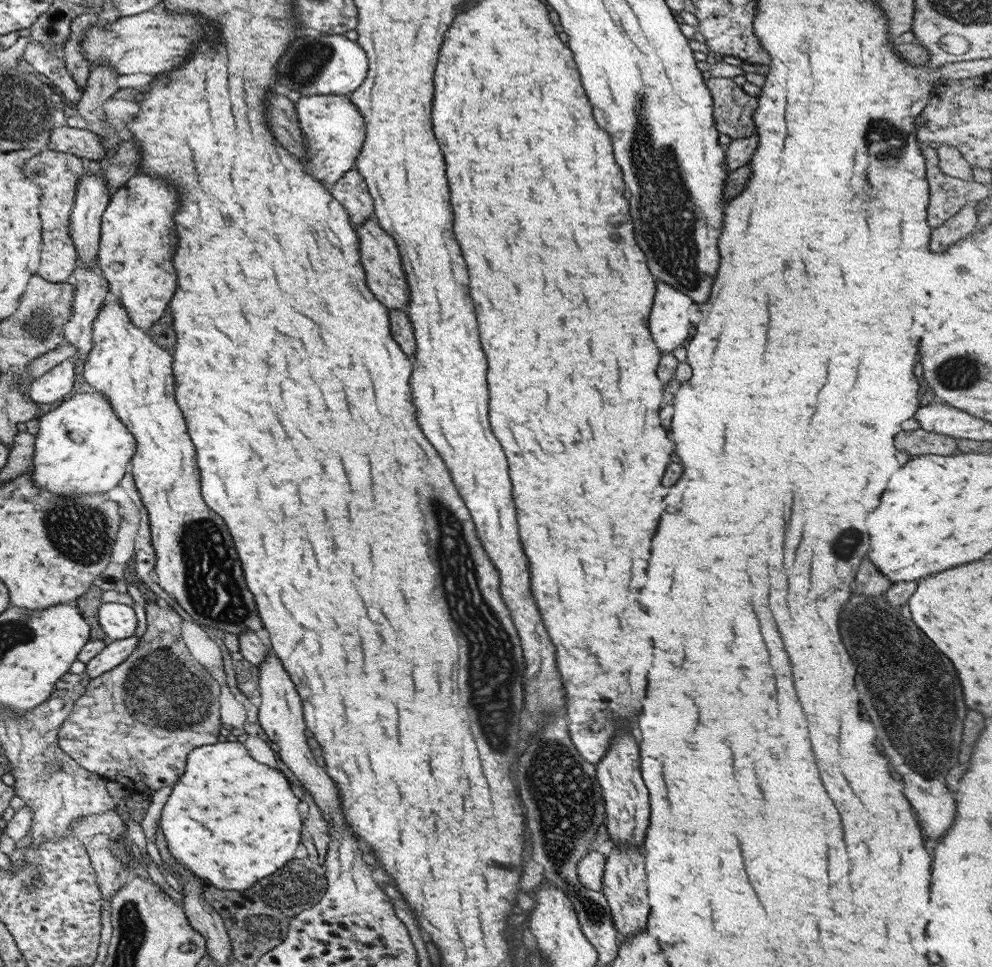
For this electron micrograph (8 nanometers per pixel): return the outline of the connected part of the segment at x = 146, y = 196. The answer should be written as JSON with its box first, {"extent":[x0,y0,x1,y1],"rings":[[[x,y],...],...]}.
{"extent":[97,172,178,330],"rings":[[[139,172],[110,196],[102,215],[97,264],[109,291],[120,300],[132,324],[144,330],[164,314],[176,290],[172,268],[176,248],[172,216],[178,206],[176,200],[176,192],[162,178]]]}

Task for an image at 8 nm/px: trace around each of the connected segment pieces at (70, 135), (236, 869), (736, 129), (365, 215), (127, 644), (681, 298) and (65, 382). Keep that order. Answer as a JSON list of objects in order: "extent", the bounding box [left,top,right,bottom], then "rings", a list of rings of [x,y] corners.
[{"extent":[47,125,109,163],"rings":[[[68,125],[52,129],[47,148],[75,154],[85,161],[99,160],[104,163],[109,158],[98,134],[94,134],[86,128],[71,128]]]},{"extent":[160,741,302,890],"rings":[[[239,741],[199,746],[188,754],[187,762],[186,772],[178,784],[174,784],[168,802],[163,806],[160,830],[168,842],[170,854],[188,872],[194,872],[200,880],[210,880],[210,884],[222,890],[248,890],[294,858],[302,826],[302,818],[298,814],[300,800],[278,770],[252,760],[246,746]]]},{"extent":[705,76,757,141],"rings":[[[709,76],[705,79],[705,84],[708,86],[710,94],[712,94],[712,115],[719,134],[730,136],[732,141],[752,137],[756,133],[756,130],[751,115],[757,108],[757,97],[748,95],[731,78],[714,78]]]},{"extent":[330,168,373,226],"rings":[[[356,168],[348,170],[340,180],[332,184],[330,193],[346,207],[350,220],[355,226],[364,224],[369,217],[373,217],[372,195],[368,192],[364,177]]]},{"extent":[85,636,140,678],"rings":[[[132,636],[122,640],[108,640],[104,650],[98,655],[90,659],[85,665],[85,672],[88,678],[100,677],[101,674],[116,668],[120,663],[124,662],[126,657],[136,649],[136,645],[140,641],[140,637]]]},{"extent":[650,281,693,354],"rings":[[[656,281],[652,312],[650,312],[650,332],[658,350],[668,354],[690,338],[693,325],[688,310],[693,300],[680,290]]]},{"extent":[28,360,74,407],"rings":[[[72,360],[60,362],[46,374],[33,380],[28,394],[39,406],[48,407],[53,402],[60,402],[74,388],[74,363]]]}]

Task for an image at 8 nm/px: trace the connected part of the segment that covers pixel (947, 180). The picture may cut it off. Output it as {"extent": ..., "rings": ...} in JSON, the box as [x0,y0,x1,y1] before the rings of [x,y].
{"extent":[922,145,974,230],"rings":[[[936,145],[922,149],[922,155],[926,159],[926,180],[930,193],[928,223],[931,230],[934,230],[958,213],[974,197],[970,195],[968,182],[940,171]]]}

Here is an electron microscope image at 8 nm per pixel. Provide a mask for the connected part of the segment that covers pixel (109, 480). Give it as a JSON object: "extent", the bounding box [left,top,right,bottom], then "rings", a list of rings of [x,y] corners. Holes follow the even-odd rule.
{"extent":[30,390,136,499],"rings":[[[98,390],[75,394],[54,410],[46,410],[38,419],[40,427],[30,467],[34,487],[64,499],[79,494],[106,494],[128,472],[129,463],[136,453],[136,440]],[[72,432],[80,434],[84,440],[74,442],[70,438]]]}

